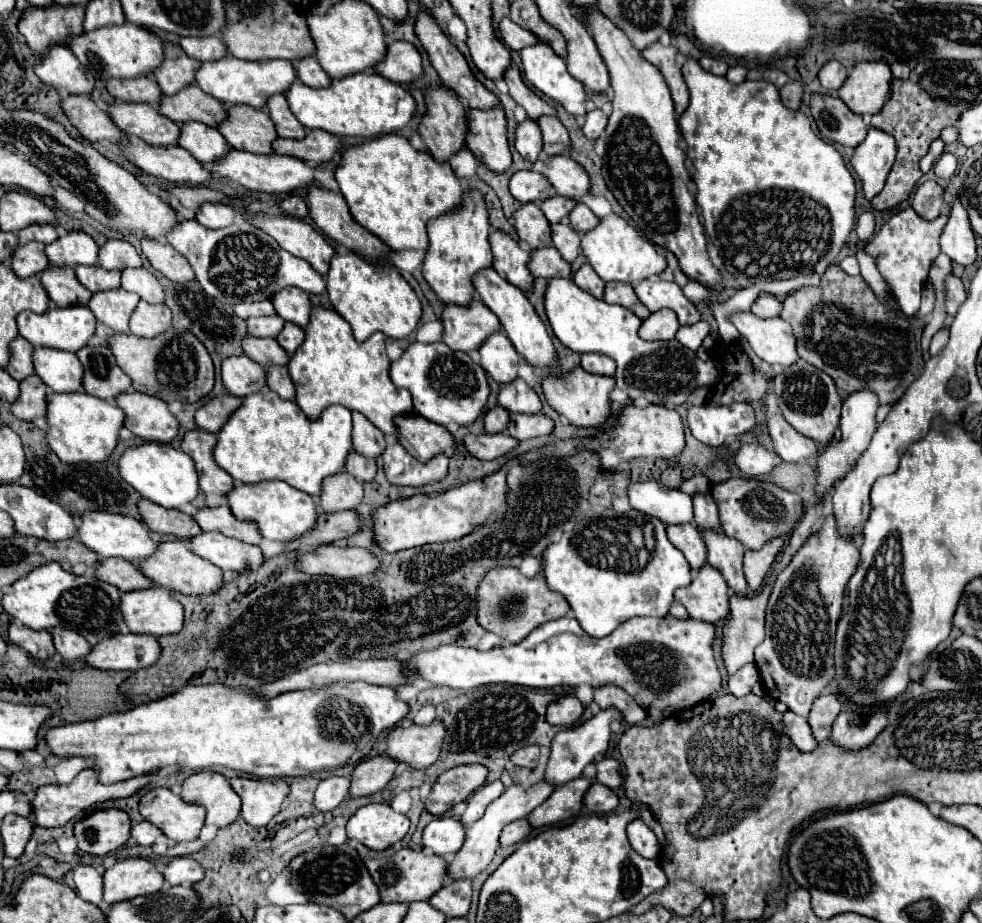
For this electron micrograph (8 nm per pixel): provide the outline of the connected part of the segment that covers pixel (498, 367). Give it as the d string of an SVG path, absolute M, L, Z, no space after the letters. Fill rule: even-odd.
M503 332L487 338L481 344L479 354L481 354L481 366L495 382L507 384L517 378L519 354Z

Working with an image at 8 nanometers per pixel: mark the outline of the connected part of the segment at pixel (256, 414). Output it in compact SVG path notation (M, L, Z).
M263 390L251 394L243 400L243 404L231 414L227 424L217 436L217 446L213 450L215 462L233 476L235 482L241 484L259 484L265 480L283 480L297 490L303 490L311 496L321 496L321 482L327 476L335 476L343 472L347 456L353 452L351 442L351 412L343 406L329 406L319 420L311 422L299 410L293 400L281 400L275 392Z

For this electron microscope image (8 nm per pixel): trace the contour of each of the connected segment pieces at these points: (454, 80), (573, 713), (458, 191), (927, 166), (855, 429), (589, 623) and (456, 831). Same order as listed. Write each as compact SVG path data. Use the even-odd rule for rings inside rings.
M421 12L421 14L417 16L415 32L417 32L417 36L419 36L423 48L427 50L427 54L429 54L429 58L431 58L431 64L433 64L433 68L437 70L441 82L443 82L447 88L451 88L463 102L467 100L467 106L469 106L471 110L493 110L493 108L499 106L499 100L473 76L473 72L469 70L469 64L467 64L467 60L463 58L463 54L449 42L449 38L441 32L441 28L437 26L437 22L435 22L429 14Z
M565 696L547 708L547 722L553 726L573 726L583 718L583 704L573 696Z
M397 134L373 138L361 146L349 148L341 156L341 162L335 170L335 180L349 204L351 216L393 250L427 250L427 222L453 212L463 204L463 188L451 166L435 162L427 152L417 152L403 136Z
M937 138L933 144L931 144L929 152L927 152L927 154L921 158L921 162L919 162L923 172L931 170L931 168L933 168L933 164L935 164L935 162L941 158L941 154L943 154L943 146L945 146L945 142L943 142L943 140L939 140L939 138Z
M857 390L857 392L851 392L843 400L843 416L841 416L841 426L839 426L843 432L843 438L837 444L829 444L827 450L817 458L817 496L819 498L831 492L835 482L841 480L851 470L853 462L869 446L871 436L877 430L877 420L875 420L877 408L879 408L879 398L873 390Z
M607 510L607 516L593 518L585 528L565 532L557 544L551 544L545 552L545 578L551 590L563 594L575 612L581 628L593 636L603 638L617 626L635 616L667 616L673 604L673 592L691 584L691 566L683 552L677 550L665 532L665 524L659 518L651 518L641 512L617 512Z
M439 816L423 830L423 846L437 856L453 856L465 840L465 826L453 816Z

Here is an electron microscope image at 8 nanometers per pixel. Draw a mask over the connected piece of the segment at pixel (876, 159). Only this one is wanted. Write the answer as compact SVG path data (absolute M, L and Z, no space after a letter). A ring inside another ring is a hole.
M873 126L867 132L867 138L855 148L851 166L863 182L863 194L867 200L877 196L883 190L885 178L895 162L897 146L895 138Z

